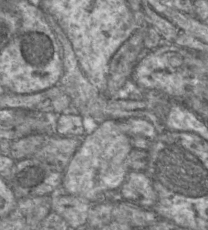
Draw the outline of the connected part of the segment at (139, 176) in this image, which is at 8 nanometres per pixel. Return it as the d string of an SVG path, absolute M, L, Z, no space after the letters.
M129 171L118 189L119 198L144 208L154 208L158 196L144 171Z

